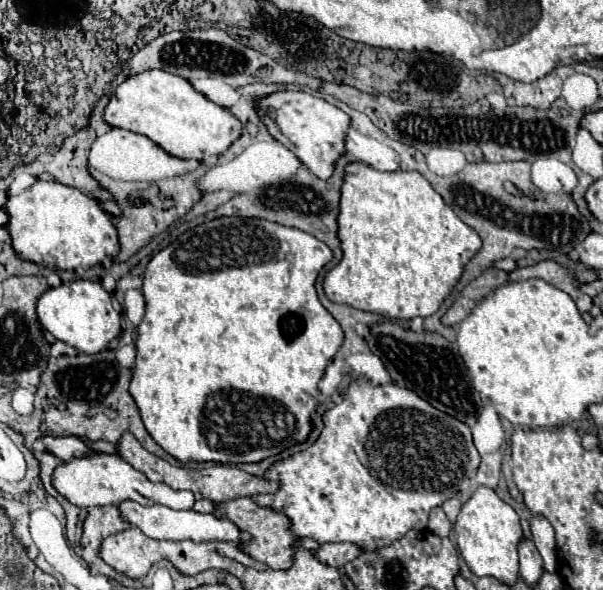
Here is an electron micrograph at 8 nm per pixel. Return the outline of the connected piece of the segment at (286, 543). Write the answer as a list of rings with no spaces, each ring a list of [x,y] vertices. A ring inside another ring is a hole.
[[[249,497],[243,499],[229,499],[223,503],[215,503],[213,515],[219,515],[219,519],[231,519],[239,527],[239,531],[247,531],[251,539],[247,543],[239,543],[239,547],[253,559],[269,565],[271,569],[287,569],[291,567],[295,549],[291,547],[295,541],[295,535],[289,531],[289,519],[273,509],[265,509],[255,505]]]

